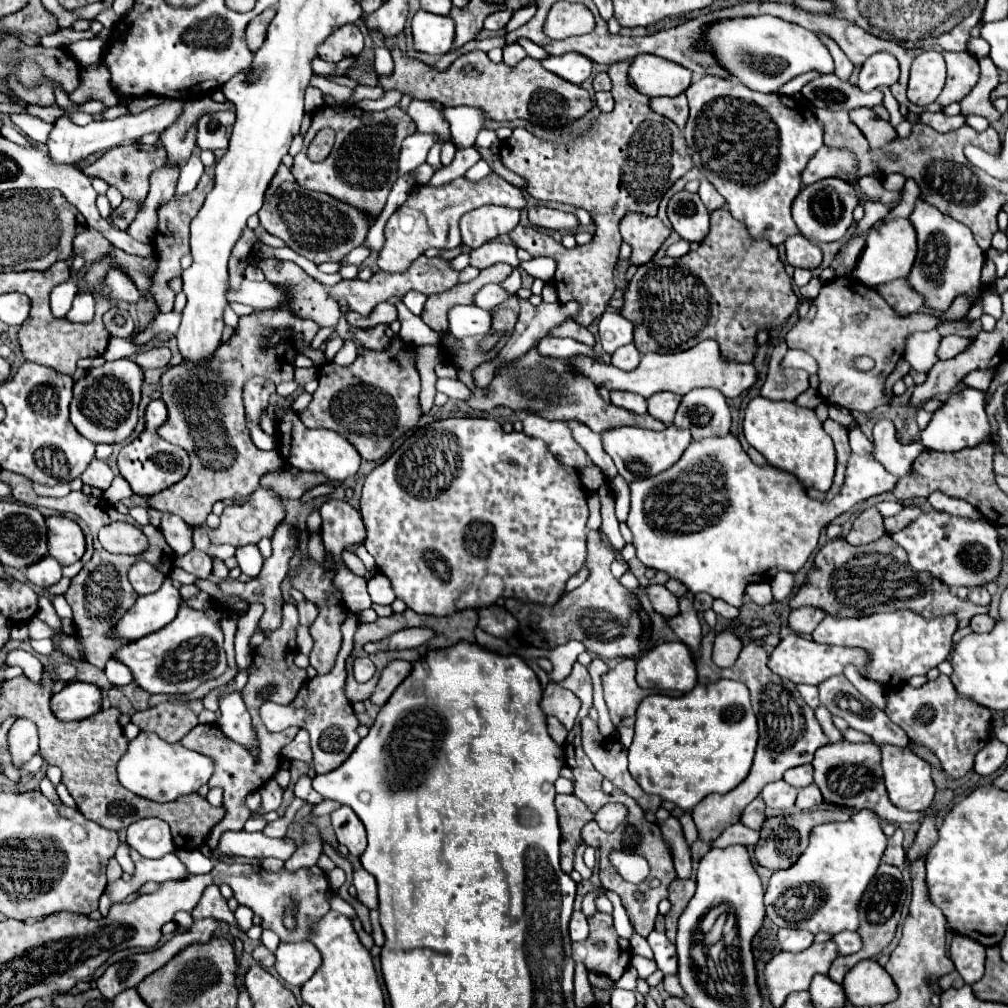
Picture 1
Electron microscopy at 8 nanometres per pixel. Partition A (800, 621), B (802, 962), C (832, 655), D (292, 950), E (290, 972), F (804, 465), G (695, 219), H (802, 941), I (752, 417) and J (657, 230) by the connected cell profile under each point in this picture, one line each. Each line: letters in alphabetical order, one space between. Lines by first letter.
A
B
C
D E
F I
G
H
J

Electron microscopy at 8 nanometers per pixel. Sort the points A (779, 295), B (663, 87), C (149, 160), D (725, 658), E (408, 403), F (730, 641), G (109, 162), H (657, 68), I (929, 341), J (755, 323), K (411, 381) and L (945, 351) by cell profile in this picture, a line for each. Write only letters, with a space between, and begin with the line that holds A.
A J
B H
C G
D F
E K
I
L

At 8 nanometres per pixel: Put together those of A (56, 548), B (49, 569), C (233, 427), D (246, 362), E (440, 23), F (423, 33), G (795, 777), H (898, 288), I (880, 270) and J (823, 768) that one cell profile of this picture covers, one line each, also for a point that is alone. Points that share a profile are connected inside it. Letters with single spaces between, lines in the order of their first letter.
A
B
C D
E F
G
H
I
J

